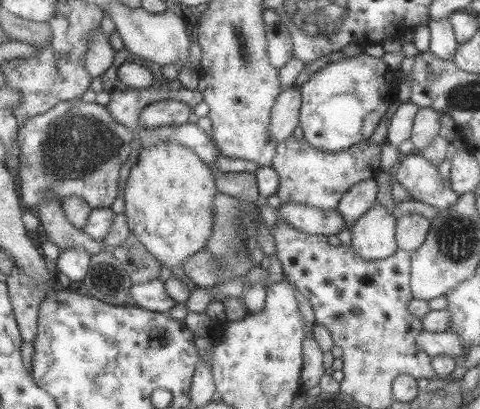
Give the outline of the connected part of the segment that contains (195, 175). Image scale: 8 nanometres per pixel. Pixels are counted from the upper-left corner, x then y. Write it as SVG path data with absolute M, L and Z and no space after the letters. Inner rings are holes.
M158 143L139 152L138 162L132 166L125 186L125 214L132 234L147 246L147 250L162 263L165 270L180 270L190 257L203 252L214 234L215 206L218 188L212 167L200 156L180 143Z

